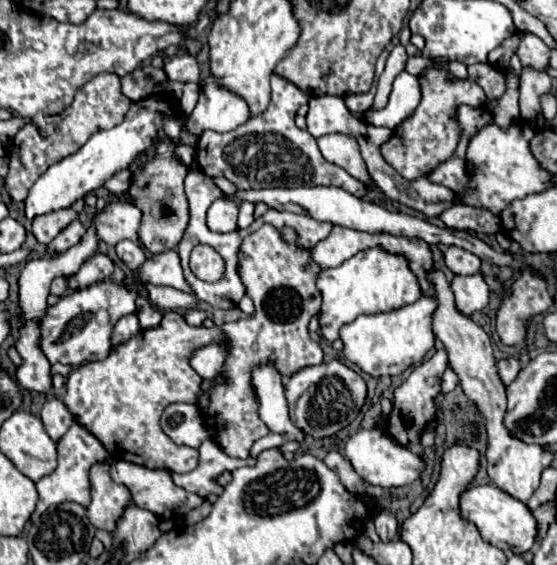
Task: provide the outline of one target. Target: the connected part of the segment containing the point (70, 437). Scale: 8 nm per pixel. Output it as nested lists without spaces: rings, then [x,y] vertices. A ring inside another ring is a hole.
[[[73,422],[71,428],[67,430],[65,436],[59,438],[57,442],[57,452],[59,452],[59,466],[55,468],[53,474],[43,476],[37,482],[37,492],[39,492],[39,502],[37,502],[37,510],[33,512],[31,520],[37,522],[39,516],[53,504],[61,504],[61,502],[77,502],[83,506],[89,506],[91,496],[89,496],[89,468],[95,462],[103,462],[109,458],[107,450],[103,448],[103,444],[79,422]]]

